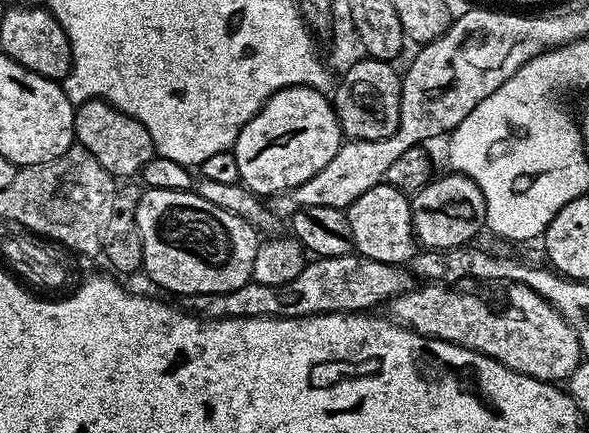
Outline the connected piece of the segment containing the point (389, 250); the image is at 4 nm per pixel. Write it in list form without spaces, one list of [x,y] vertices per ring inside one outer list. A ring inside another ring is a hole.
[[[385,181],[378,183],[369,193],[361,193],[357,201],[346,208],[349,227],[352,229],[354,250],[373,261],[385,261],[396,265],[410,264],[417,254],[417,240],[411,220],[411,200],[393,189]]]

